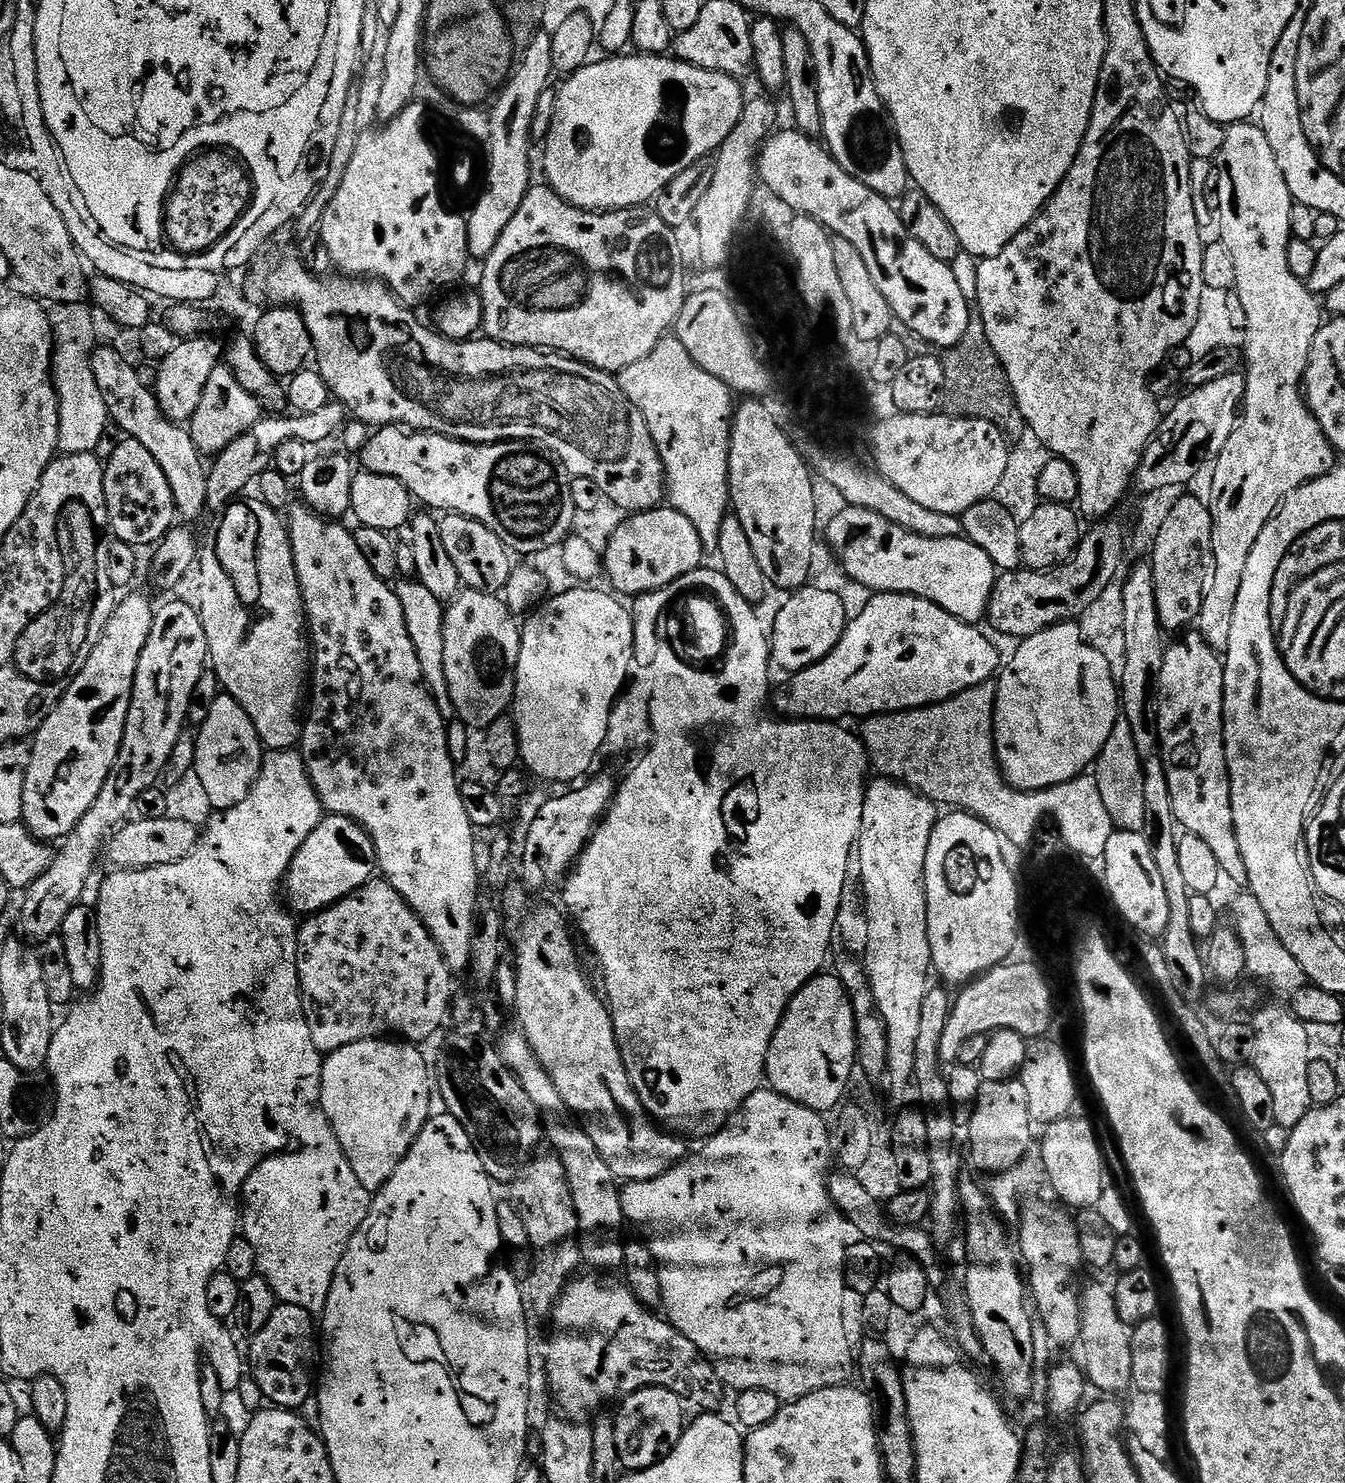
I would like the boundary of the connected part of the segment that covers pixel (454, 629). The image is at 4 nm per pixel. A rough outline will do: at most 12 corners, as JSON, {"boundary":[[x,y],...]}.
{"boundary":[[464,590],[444,613],[455,715],[489,728],[513,707],[521,621]]}

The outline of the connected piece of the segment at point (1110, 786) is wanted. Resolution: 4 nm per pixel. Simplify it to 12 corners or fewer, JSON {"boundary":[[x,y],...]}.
{"boundary":[[1116,720],[1094,775],[1113,827],[1144,832],[1130,724]]}

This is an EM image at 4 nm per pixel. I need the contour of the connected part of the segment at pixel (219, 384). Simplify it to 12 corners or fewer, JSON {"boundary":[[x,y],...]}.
{"boundary":[[227,366],[206,381],[190,431],[212,458],[261,417]]}

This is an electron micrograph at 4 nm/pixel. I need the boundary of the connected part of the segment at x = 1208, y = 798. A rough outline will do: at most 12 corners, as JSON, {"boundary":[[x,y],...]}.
{"boundary":[[1189,631],[1156,700],[1174,818],[1244,886],[1224,749],[1225,661]]}

